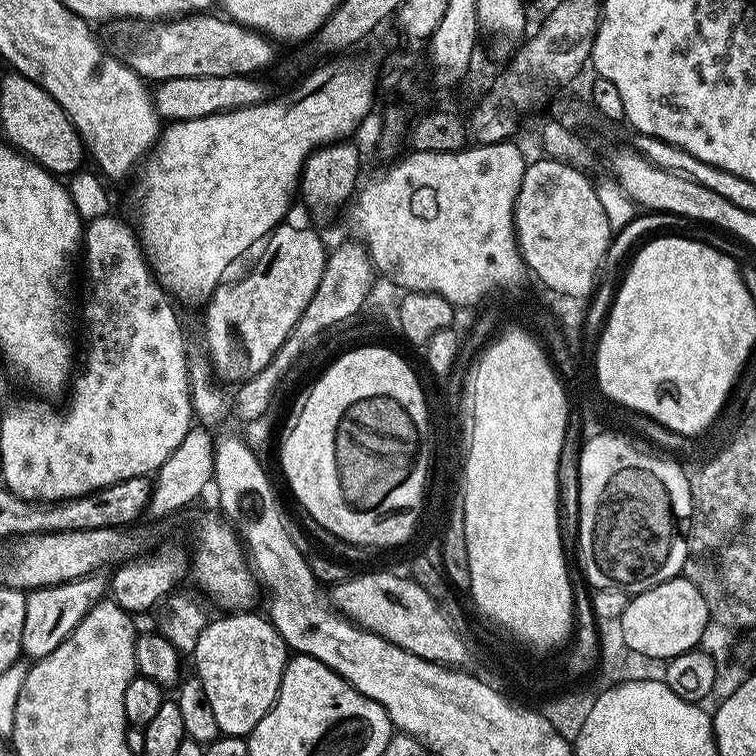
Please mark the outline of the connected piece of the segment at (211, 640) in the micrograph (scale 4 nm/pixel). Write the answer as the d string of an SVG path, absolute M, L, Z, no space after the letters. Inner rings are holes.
M236 610L231 614L221 615L224 616L221 620L209 619L206 630L202 630L202 635L198 638L198 646L190 653L191 659L196 659L195 679L202 682L206 698L210 698L215 721L225 736L251 736L258 722L262 722L262 718L276 703L284 667L290 659L290 649L271 620L267 615L255 616L254 613L252 610Z

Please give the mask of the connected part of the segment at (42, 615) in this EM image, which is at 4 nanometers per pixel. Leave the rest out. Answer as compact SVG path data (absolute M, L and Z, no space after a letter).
M105 571L92 572L82 579L72 580L70 583L62 583L54 587L33 589L27 593L26 615L22 626L22 646L21 653L32 662L41 660L47 654L52 654L54 650L72 633L78 626L78 622L92 608L93 603L103 599L110 588L110 578Z

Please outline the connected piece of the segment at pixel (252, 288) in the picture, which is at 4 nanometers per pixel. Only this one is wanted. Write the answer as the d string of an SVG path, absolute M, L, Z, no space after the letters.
M281 223L279 228L268 233L259 249L261 252L256 265L237 280L229 279L227 282L221 282L212 291L212 298L207 301L203 309L204 340L208 343L206 355L212 365L212 371L221 381L243 382L258 374L258 370L262 370L262 366L266 366L270 358L278 354L282 342L286 342L290 330L294 330L298 318L302 318L306 302L310 302L310 298L314 298L314 290L318 290L322 270L328 261L329 249L324 248L323 238L314 229L299 228L296 224L288 223Z

